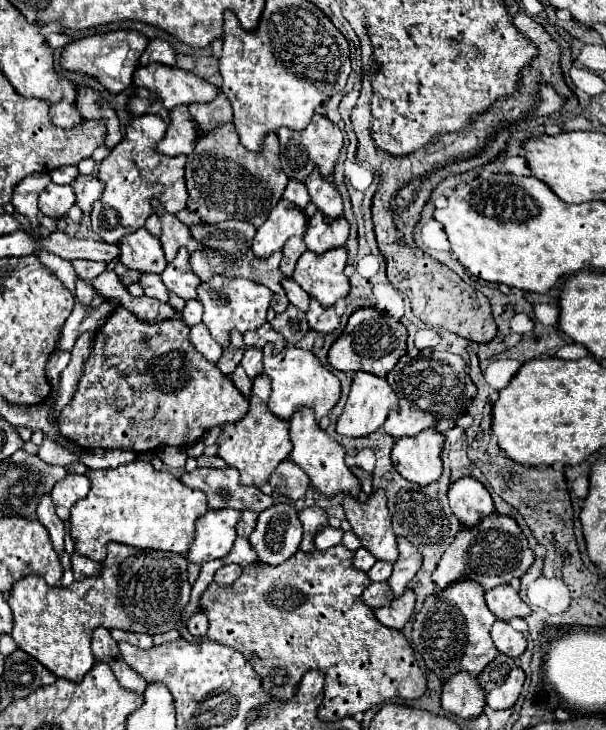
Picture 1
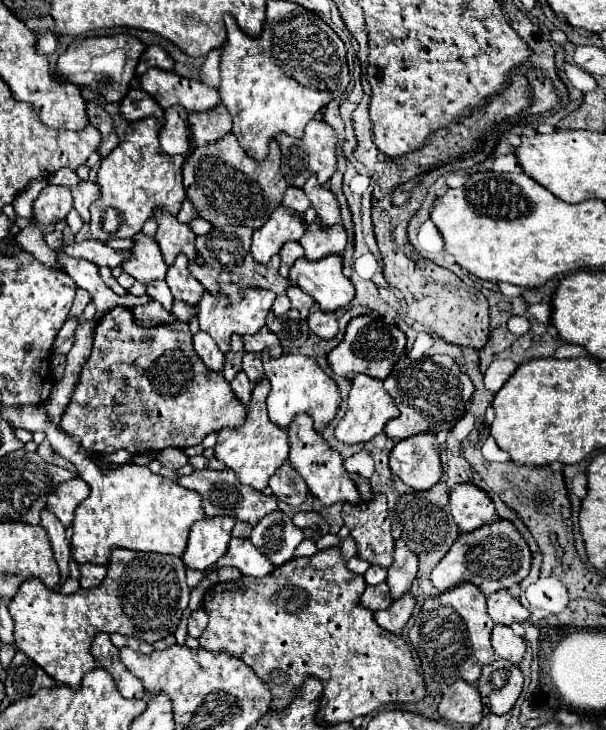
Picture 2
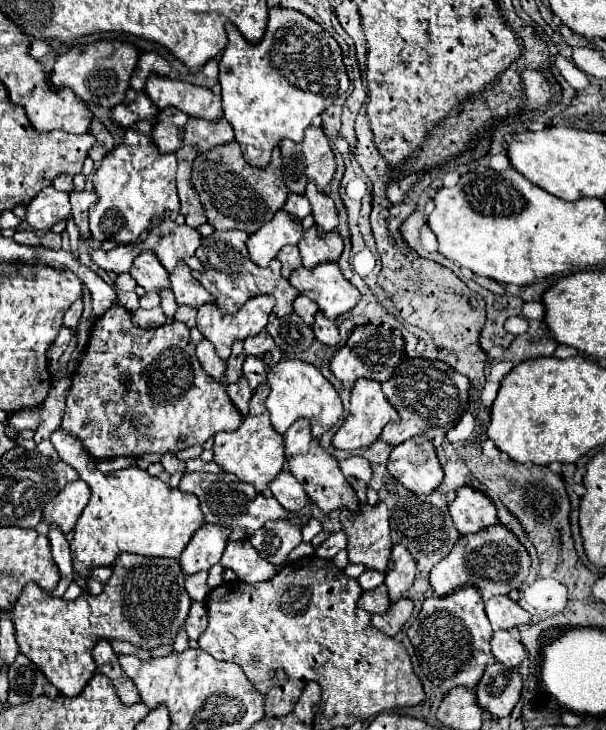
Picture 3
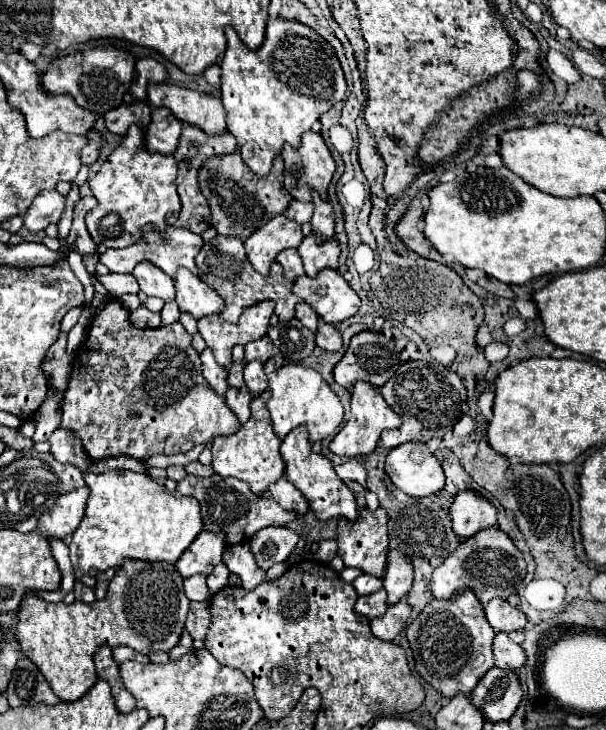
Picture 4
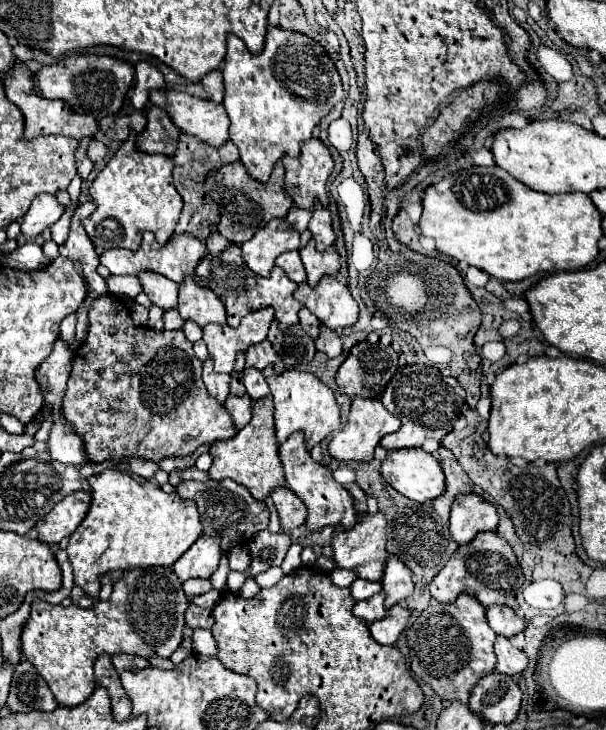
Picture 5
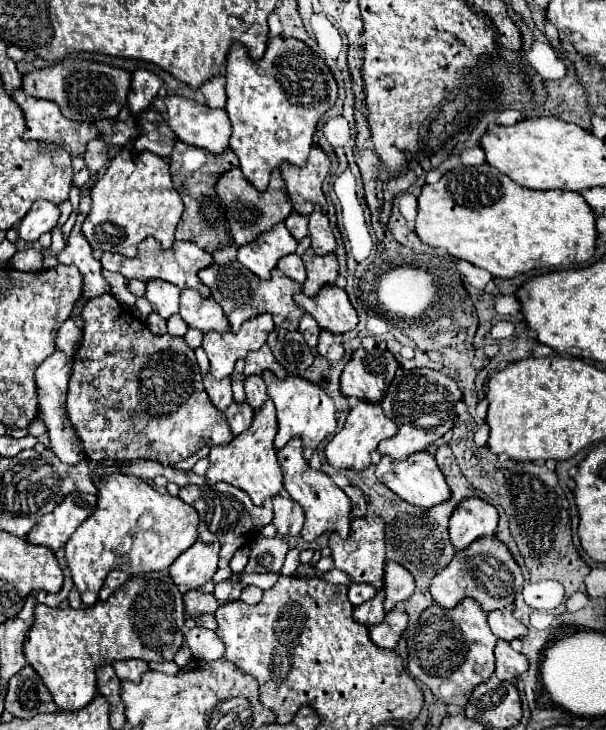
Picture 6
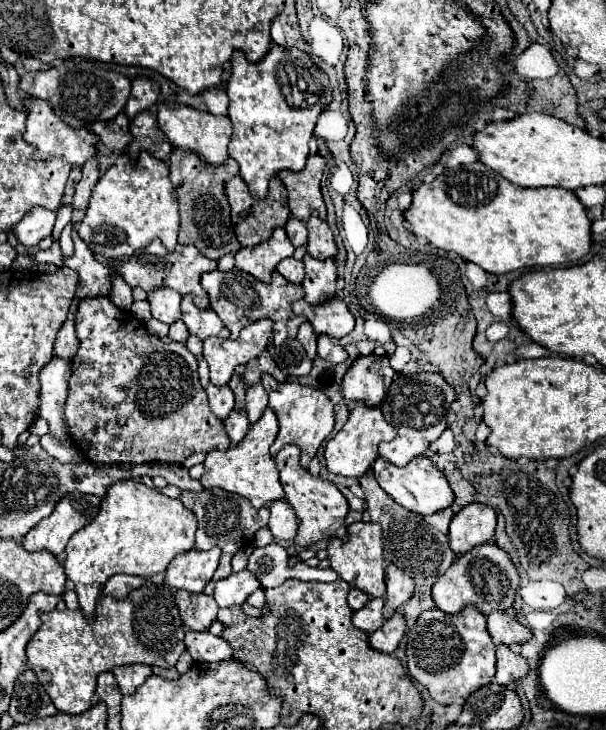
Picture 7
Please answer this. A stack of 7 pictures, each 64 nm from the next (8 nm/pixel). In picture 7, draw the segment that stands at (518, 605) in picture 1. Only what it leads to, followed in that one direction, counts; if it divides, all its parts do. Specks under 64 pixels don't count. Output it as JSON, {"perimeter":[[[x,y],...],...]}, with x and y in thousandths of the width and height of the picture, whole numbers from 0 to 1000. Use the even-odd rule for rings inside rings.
{"perimeter":[[[812,838],[805,844],[805,866],[815,882],[835,882],[835,885],[848,879],[861,882],[878,874],[878,866],[838,838]]]}

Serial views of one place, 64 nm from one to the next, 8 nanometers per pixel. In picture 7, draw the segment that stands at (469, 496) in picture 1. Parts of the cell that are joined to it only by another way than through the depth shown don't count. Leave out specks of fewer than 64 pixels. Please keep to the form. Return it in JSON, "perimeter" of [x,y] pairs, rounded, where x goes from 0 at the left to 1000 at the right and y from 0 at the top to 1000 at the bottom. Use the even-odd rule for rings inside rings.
{"perimeter":[[[779,688],[766,693],[743,715],[743,751],[749,759],[766,759],[789,745],[802,745],[815,737],[818,699],[812,693]]]}

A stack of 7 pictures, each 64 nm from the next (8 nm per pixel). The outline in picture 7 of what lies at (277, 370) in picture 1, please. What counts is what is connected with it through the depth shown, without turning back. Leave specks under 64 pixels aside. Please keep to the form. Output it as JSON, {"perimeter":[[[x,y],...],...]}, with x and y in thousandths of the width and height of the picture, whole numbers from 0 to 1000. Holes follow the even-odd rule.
{"perimeter":[[[446,512],[432,515],[432,526],[446,542],[442,556],[455,564],[459,581],[462,581],[462,592],[459,592],[452,608],[446,611],[446,616],[455,622],[472,608],[488,608],[498,616],[495,636],[502,641],[508,641],[508,636],[518,627],[531,603],[551,589],[551,556],[548,556],[548,551],[541,548],[541,542],[535,537],[528,537],[515,529],[502,529],[492,523],[459,523]]]}

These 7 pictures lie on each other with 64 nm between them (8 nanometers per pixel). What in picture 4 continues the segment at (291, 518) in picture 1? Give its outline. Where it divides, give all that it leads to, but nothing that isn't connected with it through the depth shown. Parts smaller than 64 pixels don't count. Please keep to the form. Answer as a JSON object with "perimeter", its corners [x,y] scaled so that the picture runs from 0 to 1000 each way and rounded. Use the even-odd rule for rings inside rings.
{"perimeter":[[[442,721],[413,740],[413,751],[422,762],[422,770],[432,778],[446,778],[455,770],[469,770],[479,756],[488,751],[495,732],[475,721]]]}

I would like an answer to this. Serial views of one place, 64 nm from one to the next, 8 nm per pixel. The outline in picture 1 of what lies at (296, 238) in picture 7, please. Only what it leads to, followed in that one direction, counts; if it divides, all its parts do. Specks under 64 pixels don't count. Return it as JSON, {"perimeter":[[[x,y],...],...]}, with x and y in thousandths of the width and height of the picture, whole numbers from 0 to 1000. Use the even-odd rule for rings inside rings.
{"perimeter":[[[479,247],[479,249],[475,249],[475,255],[472,255],[465,271],[479,274],[479,277],[488,279],[492,285],[502,285],[502,282],[508,279],[508,274],[512,274],[505,252],[502,252],[502,249],[488,249],[488,247]]]}

